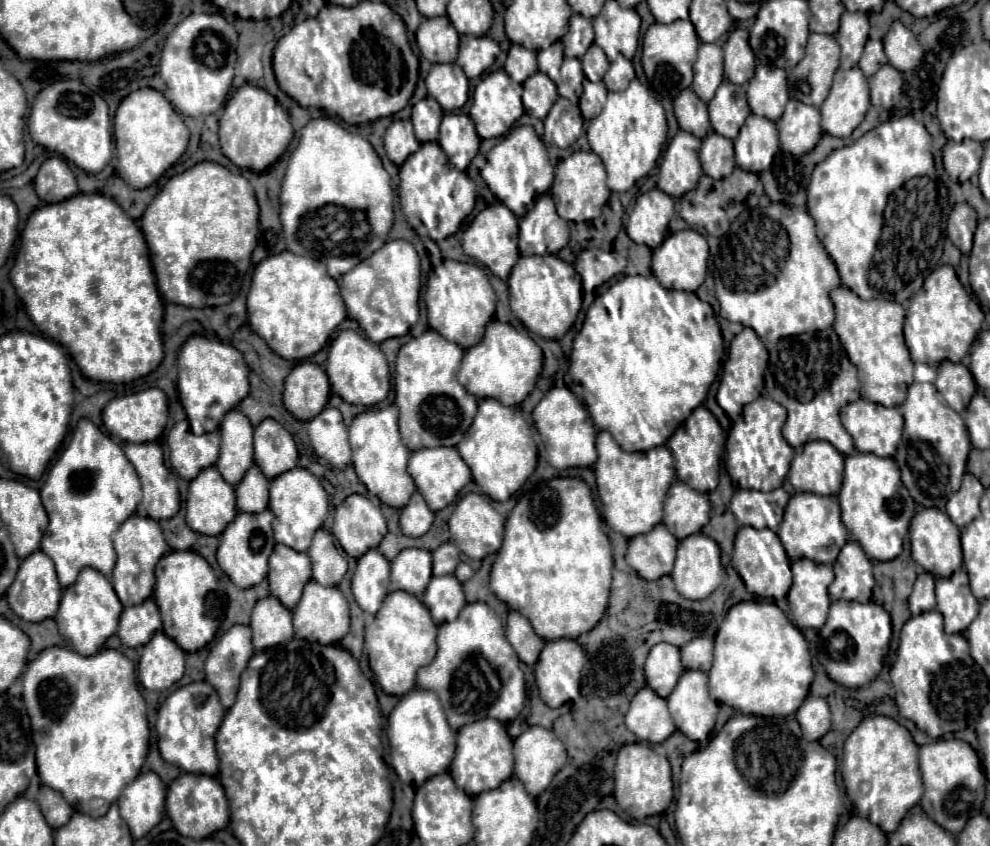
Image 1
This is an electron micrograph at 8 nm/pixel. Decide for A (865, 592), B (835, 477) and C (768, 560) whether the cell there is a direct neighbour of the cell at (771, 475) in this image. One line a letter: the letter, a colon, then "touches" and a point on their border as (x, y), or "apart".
A: apart
B: touches (790, 465)
C: apart

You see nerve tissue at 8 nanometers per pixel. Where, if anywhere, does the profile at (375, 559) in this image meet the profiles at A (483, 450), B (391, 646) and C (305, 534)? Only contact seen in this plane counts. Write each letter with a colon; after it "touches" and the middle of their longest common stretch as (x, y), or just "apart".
A: apart
B: touches (383, 600)
C: apart

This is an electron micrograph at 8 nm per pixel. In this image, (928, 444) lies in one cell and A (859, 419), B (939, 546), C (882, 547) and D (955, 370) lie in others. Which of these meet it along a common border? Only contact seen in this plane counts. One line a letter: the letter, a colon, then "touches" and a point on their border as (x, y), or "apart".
A: touches (902, 433)
B: touches (934, 508)
C: touches (902, 481)
D: touches (945, 400)

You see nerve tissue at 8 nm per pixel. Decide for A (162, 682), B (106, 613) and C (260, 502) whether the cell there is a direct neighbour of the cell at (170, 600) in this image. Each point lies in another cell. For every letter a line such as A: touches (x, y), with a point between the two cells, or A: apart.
A: touches (174, 641)
B: apart
C: apart

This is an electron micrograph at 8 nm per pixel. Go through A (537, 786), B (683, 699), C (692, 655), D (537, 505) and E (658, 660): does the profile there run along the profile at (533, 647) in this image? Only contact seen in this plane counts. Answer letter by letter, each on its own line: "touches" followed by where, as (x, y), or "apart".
A: apart
B: apart
C: apart
D: touches (529, 623)
E: apart

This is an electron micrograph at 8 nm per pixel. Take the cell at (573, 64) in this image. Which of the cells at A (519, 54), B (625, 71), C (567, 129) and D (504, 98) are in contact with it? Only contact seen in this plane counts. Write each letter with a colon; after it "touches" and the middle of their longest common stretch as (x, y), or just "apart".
A: apart
B: apart
C: touches (568, 99)
D: apart

